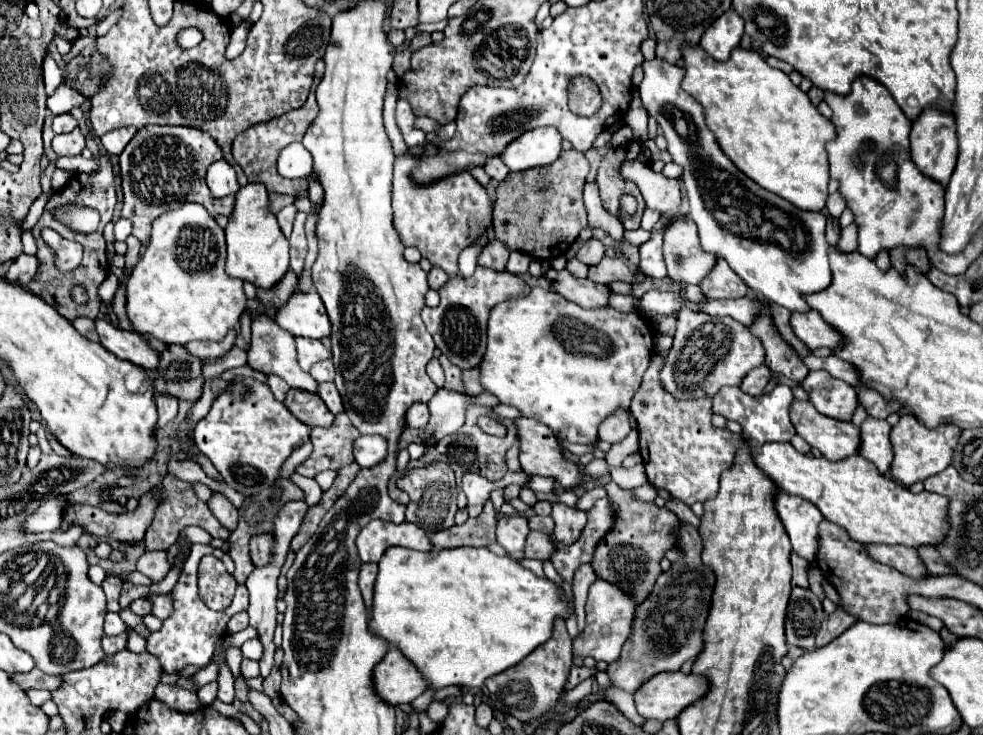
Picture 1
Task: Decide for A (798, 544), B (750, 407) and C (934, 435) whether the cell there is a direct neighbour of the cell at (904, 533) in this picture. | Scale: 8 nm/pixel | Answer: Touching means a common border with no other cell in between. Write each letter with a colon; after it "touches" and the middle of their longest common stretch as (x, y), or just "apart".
A: touches (802, 499)
B: touches (770, 441)
C: touches (897, 481)

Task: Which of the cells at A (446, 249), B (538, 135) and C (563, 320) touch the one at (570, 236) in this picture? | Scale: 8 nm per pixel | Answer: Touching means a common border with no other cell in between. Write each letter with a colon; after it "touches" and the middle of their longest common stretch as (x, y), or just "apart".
A: touches (491, 213)
B: touches (536, 166)
C: apart

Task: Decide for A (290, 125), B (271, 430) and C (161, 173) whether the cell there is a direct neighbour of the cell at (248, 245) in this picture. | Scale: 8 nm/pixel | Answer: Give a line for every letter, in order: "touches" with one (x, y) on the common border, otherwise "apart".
A: touches (262, 183)
B: apart
C: touches (232, 206)

